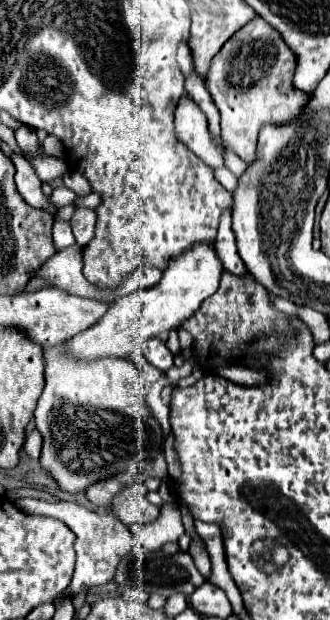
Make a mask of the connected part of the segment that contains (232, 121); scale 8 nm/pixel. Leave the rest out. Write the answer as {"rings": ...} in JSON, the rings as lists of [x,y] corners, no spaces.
{"rings":[[[260,16],[252,18],[244,28],[240,28],[240,32],[236,32],[236,36],[232,36],[232,40],[228,40],[224,48],[220,48],[220,52],[216,52],[216,56],[212,58],[204,84],[216,108],[220,110],[222,142],[224,142],[224,148],[238,154],[246,164],[252,164],[252,160],[256,158],[256,140],[264,124],[290,124],[292,120],[298,120],[300,114],[304,112],[304,106],[308,104],[310,94],[300,92],[292,84],[294,70],[296,70],[296,54],[288,48],[288,44],[284,44],[284,38],[276,32],[276,28],[272,28]]]}

